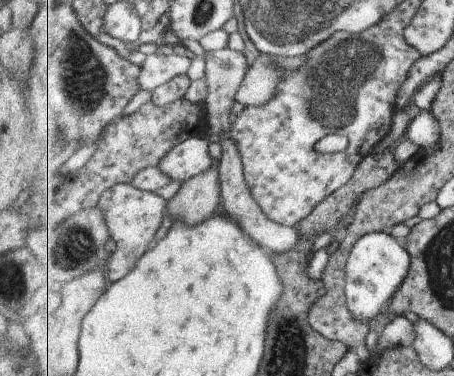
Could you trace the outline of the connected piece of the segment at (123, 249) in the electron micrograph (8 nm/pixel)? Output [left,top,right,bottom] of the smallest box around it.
[96,182,168,283]

